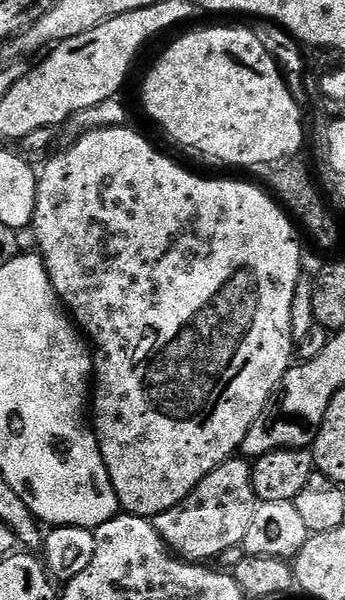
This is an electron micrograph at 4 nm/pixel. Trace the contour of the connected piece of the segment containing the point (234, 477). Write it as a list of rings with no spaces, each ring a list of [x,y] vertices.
[[[233,456],[218,464],[218,468],[214,468],[210,476],[203,478],[182,501],[174,504],[174,508],[166,508],[166,512],[157,514],[154,525],[158,536],[162,536],[162,540],[176,557],[186,562],[208,564],[213,561],[211,558],[216,558],[235,546],[237,549],[243,543],[246,528],[250,528],[250,520],[254,520],[257,505],[258,499],[252,487],[252,462],[240,456]]]

